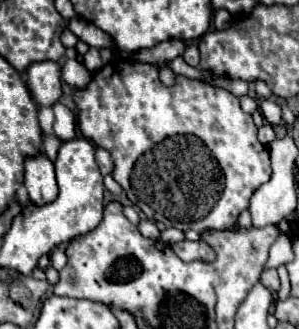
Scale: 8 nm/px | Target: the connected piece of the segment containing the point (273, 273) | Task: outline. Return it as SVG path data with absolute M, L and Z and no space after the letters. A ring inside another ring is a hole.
M265 269L259 277L259 281L269 289L269 291L279 291L279 277L277 277L277 269Z

